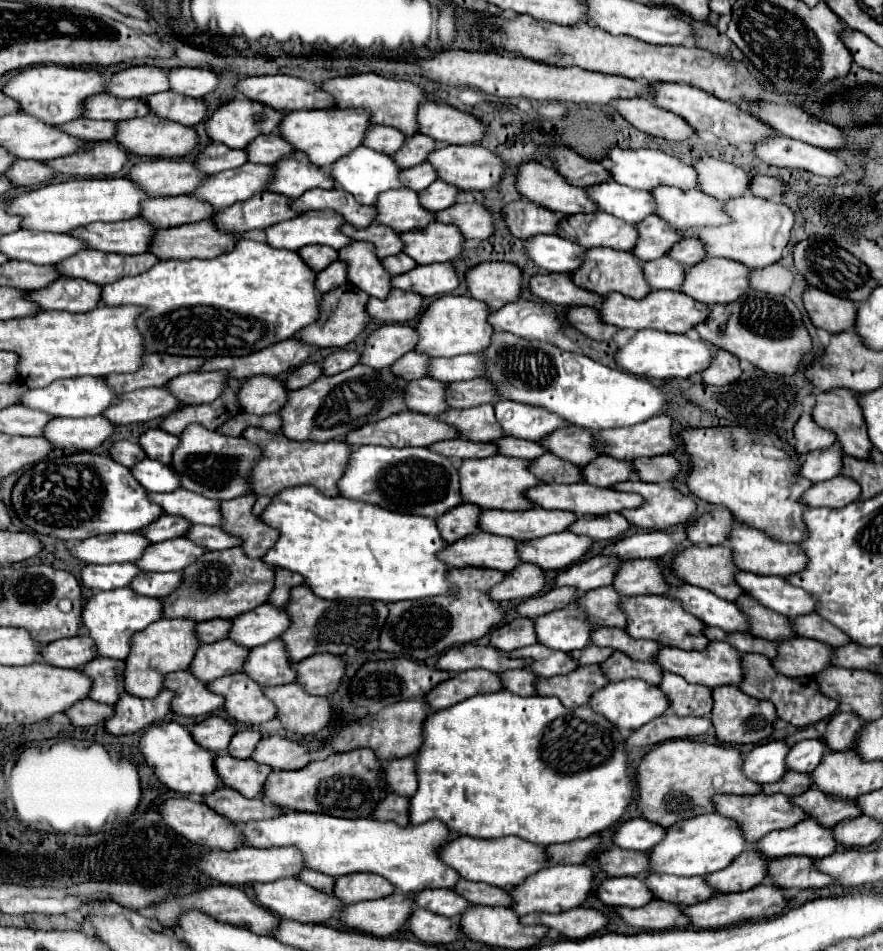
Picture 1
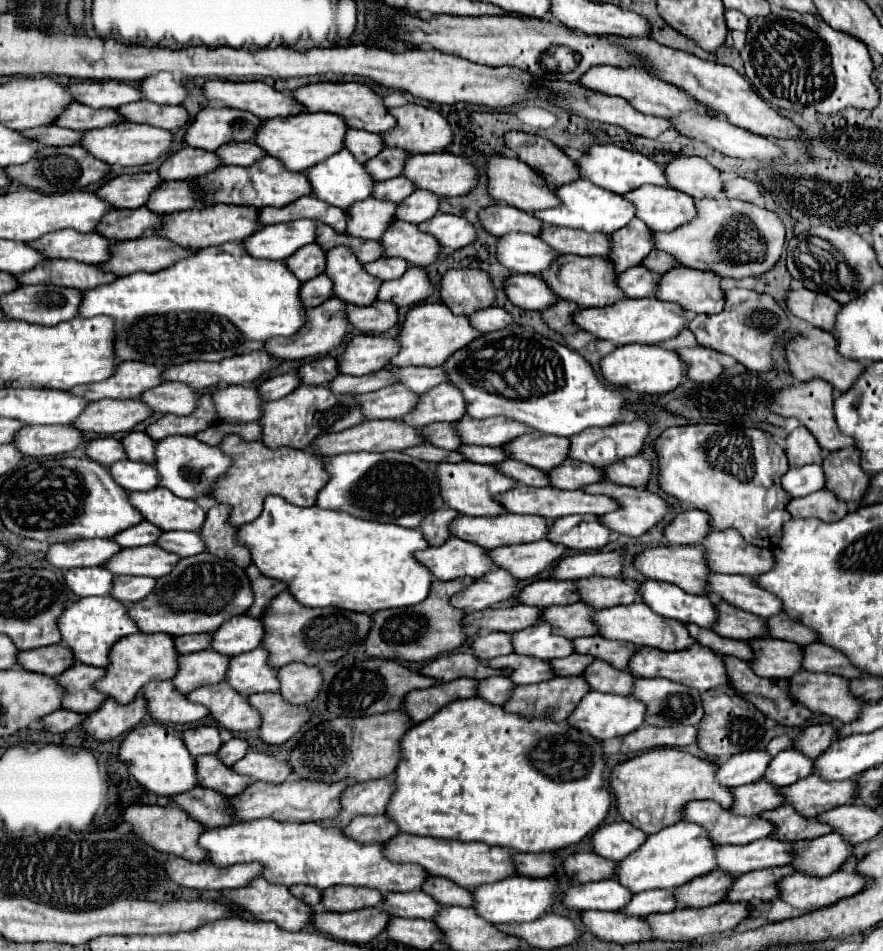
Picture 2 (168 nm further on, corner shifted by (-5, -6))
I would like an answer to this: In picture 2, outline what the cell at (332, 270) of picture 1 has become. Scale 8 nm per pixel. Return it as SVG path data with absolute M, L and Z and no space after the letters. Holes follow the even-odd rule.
M322 273L306 283L302 283L302 289L300 289L300 297L302 297L302 303L304 307L318 307L322 305L326 299L332 297L332 281Z

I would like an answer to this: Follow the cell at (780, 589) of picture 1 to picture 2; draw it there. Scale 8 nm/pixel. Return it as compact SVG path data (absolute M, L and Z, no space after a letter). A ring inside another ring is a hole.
M712 573L708 577L706 587L708 587L706 595L716 595L734 607L754 613L754 615L760 615L764 619L782 611L780 599L774 597L772 593L766 593L764 589L756 587L752 577L748 577L748 575Z

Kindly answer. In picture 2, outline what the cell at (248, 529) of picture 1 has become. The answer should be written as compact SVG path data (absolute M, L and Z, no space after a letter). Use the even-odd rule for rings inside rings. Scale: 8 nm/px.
M214 505L206 513L206 525L202 525L198 533L202 533L202 541L206 541L208 553L214 553L216 557L226 557L238 567L248 567L252 563L250 551L236 543L236 527L228 523L228 515L228 505Z

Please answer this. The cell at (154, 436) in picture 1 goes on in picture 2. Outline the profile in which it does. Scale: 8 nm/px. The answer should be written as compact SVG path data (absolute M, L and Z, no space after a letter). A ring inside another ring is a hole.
M132 431L124 435L122 445L126 445L126 455L130 461L142 461L142 463L152 463L154 461L154 441L146 433Z

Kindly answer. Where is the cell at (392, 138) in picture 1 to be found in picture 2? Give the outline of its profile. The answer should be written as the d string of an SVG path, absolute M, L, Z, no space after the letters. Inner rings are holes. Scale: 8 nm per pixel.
M348 129L344 149L348 149L356 157L356 161L366 163L368 159L376 157L384 149L384 143L382 143L382 137L378 133Z

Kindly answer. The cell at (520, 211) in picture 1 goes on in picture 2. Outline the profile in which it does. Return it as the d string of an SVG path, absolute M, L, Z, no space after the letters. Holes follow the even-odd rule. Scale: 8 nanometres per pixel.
M496 203L486 209L480 209L478 219L480 219L482 227L490 235L496 235L496 237L512 233L512 231L538 235L542 229L542 223L538 219L534 219L534 215L524 213L520 209L514 209L512 205L504 205L504 203Z

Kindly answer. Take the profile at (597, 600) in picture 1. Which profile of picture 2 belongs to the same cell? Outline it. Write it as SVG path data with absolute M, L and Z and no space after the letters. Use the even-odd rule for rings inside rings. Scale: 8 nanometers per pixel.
M584 603L548 607L542 611L540 621L548 623L554 629L554 633L562 633L562 637L570 637L570 639L598 633L592 621L592 609Z

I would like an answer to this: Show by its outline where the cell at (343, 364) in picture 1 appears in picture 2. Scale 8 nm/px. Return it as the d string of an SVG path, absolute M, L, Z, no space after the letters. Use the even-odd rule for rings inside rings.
M318 357L298 367L298 377L302 377L304 385L326 385L338 373L338 361L332 357Z

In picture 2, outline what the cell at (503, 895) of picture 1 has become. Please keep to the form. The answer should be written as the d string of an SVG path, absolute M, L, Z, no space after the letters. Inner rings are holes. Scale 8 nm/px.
M432 875L430 881L426 881L426 885L422 885L422 891L430 893L430 897L434 897L434 901L438 901L440 905L472 907L472 893L468 889L458 887L450 879L444 879L444 877Z

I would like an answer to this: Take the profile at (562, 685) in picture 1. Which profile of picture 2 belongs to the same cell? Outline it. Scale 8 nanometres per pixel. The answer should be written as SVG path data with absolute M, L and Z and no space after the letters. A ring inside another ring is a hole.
M580 675L554 677L534 685L516 685L504 709L528 719L550 717L552 721L564 721L588 691L590 687Z

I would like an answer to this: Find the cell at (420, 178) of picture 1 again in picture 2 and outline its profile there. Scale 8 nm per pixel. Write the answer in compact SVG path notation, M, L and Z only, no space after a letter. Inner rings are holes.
M400 175L400 177L388 179L388 181L378 181L378 185L374 185L374 197L400 203L400 201L404 201L414 189L416 189L414 183L408 181L404 175Z

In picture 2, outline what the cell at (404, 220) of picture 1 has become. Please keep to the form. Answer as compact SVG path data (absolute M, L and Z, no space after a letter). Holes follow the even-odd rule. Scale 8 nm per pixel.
M374 197L358 201L358 205L350 205L350 209L346 209L346 213L350 213L350 225L346 225L346 235L378 241L394 219L394 211L396 203L390 201L378 201Z

